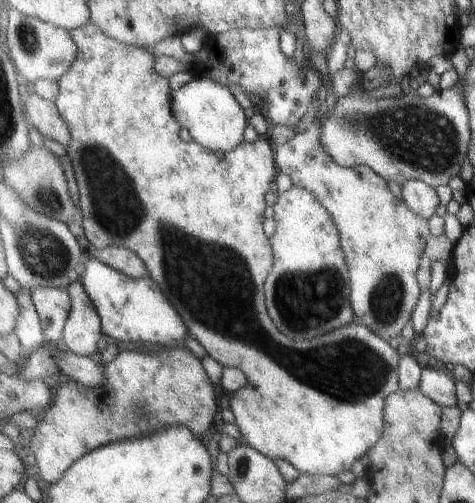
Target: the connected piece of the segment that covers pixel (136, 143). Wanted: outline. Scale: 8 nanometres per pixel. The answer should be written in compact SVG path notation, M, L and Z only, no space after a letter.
M92 21L80 29L70 30L69 33L75 42L78 41L78 49L82 49L82 53L78 53L78 61L73 61L69 72L59 79L60 89L58 99L55 102L62 119L69 125L71 131L72 141L68 146L67 154L75 172L80 195L81 220L89 247L104 249L108 246L120 246L137 253L138 257L144 260L150 277L158 282L160 289L185 321L190 335L218 363L224 367L241 369L244 372L249 381L248 385L232 394L230 408L235 417L235 424L244 434L248 446L252 446L274 461L284 459L302 474L337 476L344 471L352 471L353 466L358 461L364 460L366 453L369 453L384 433L387 397L401 388L399 382L401 358L396 351L396 342L386 341L358 321L335 329L326 335L318 336L312 341L300 341L288 337L272 321L267 308L265 281L271 274L274 254L271 238L268 238L268 235L264 233L264 211L266 211L266 199L264 197L268 191L272 191L275 177L278 174L278 167L276 153L274 153L272 145L268 143L269 136L259 136L255 142L244 142L238 149L223 155L206 149L205 146L196 141L192 141L192 143L182 141L182 137L180 137L182 127L176 121L172 111L170 81L158 73L155 65L156 57L150 49L122 43Z

